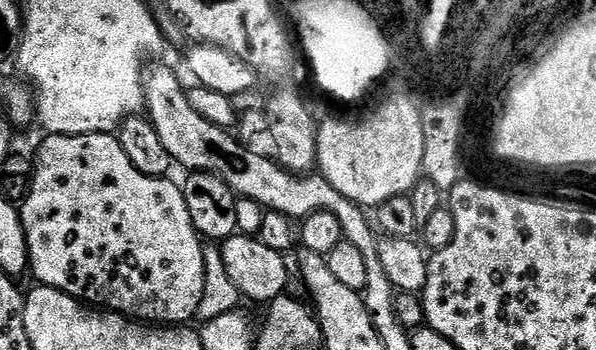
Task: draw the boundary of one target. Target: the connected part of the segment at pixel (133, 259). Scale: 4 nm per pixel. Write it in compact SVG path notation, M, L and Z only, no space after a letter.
M97 132L96 134L80 134L79 136L51 136L45 137L46 141L38 148L38 157L34 160L34 177L30 180L30 193L26 196L26 201L20 204L20 211L22 213L22 225L24 226L24 238L28 246L28 258L30 259L28 268L34 276L39 285L43 288L55 288L64 294L68 294L73 300L81 300L87 306L97 306L102 310L109 310L111 312L120 312L127 318L133 318L139 322L149 322L154 326L182 326L190 319L193 321L198 315L198 307L200 306L200 298L204 298L204 254L202 249L204 247L203 241L200 239L198 232L192 226L192 218L188 218L188 206L184 206L184 194L181 187L177 183L173 184L173 179L163 178L160 176L149 176L148 174L140 174L140 170L136 170L136 166L132 166L132 162L128 158L128 154L124 154L124 150L120 146L117 135L109 132Z

